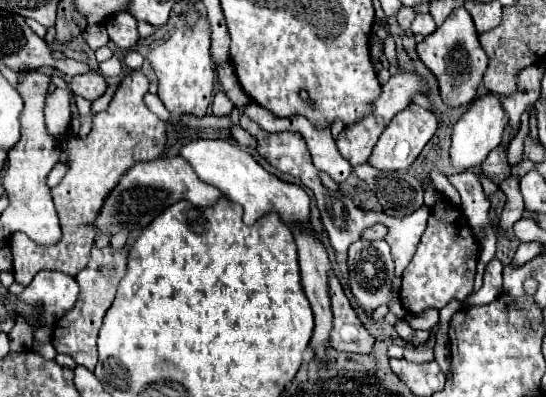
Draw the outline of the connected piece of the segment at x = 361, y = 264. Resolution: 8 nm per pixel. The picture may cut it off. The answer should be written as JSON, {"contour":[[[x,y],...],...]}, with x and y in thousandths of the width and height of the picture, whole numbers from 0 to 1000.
{"contour":[[[656,602],[652,612],[645,612],[641,627],[637,627],[637,678],[641,678],[641,733],[645,733],[645,743],[652,748],[652,758],[659,763],[663,778],[681,783],[681,778],[696,773],[700,763],[711,763],[714,783],[725,798],[744,793],[736,763],[729,753],[722,753],[718,733],[714,733],[714,718],[718,718],[718,703],[722,703],[722,657],[718,657],[718,642],[714,642],[714,622],[703,602],[696,602],[696,607]]]}

